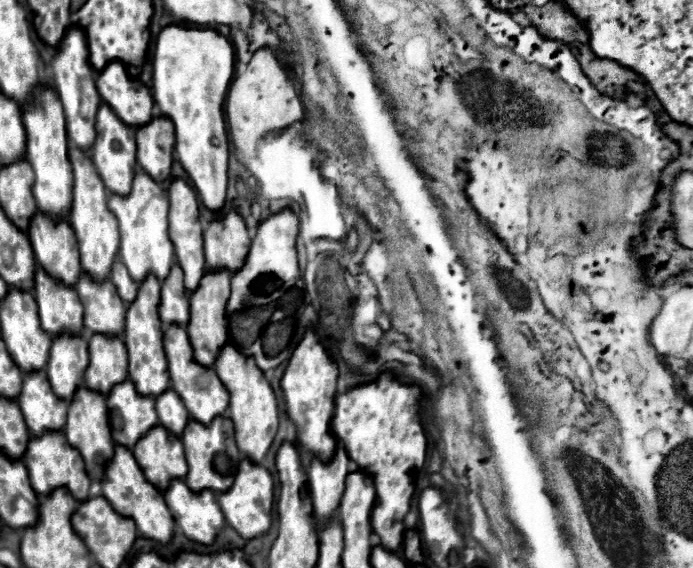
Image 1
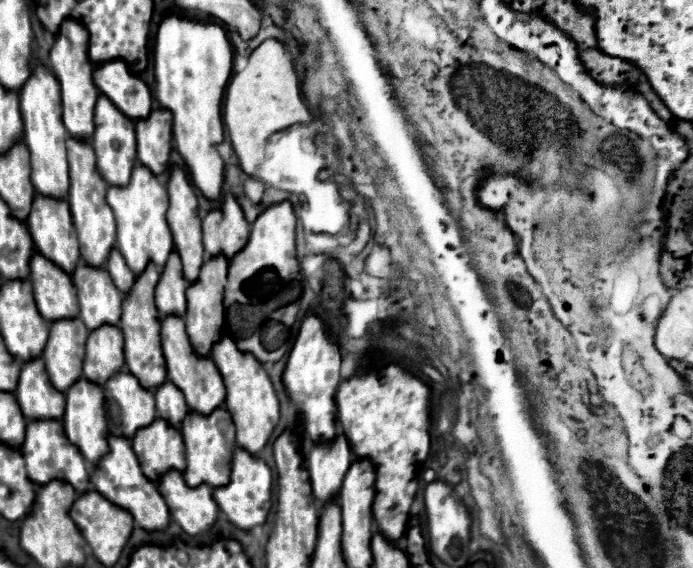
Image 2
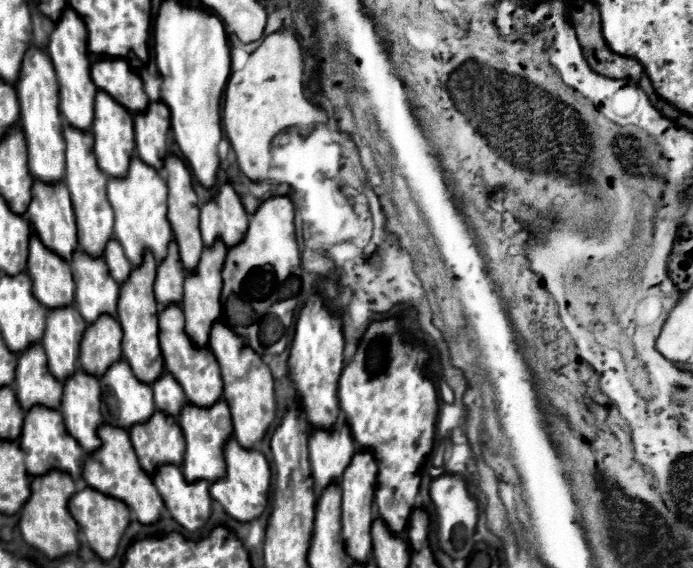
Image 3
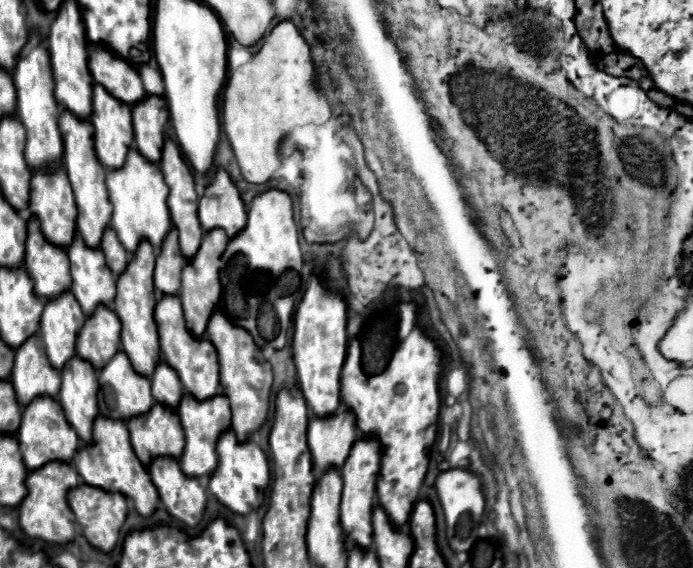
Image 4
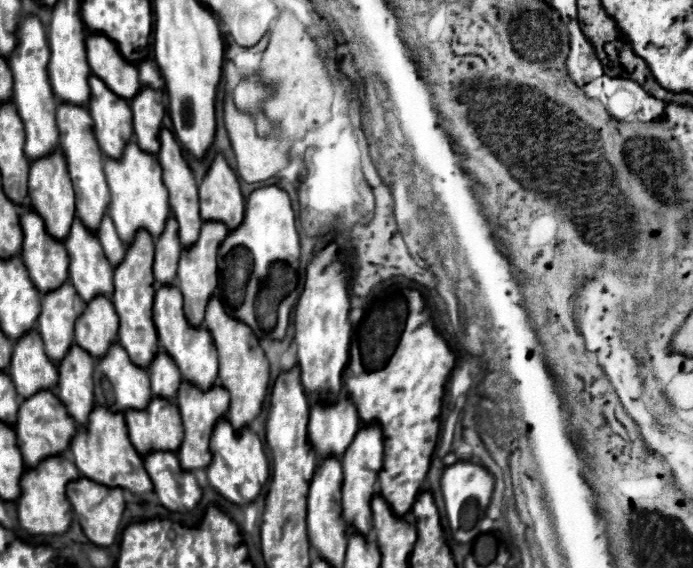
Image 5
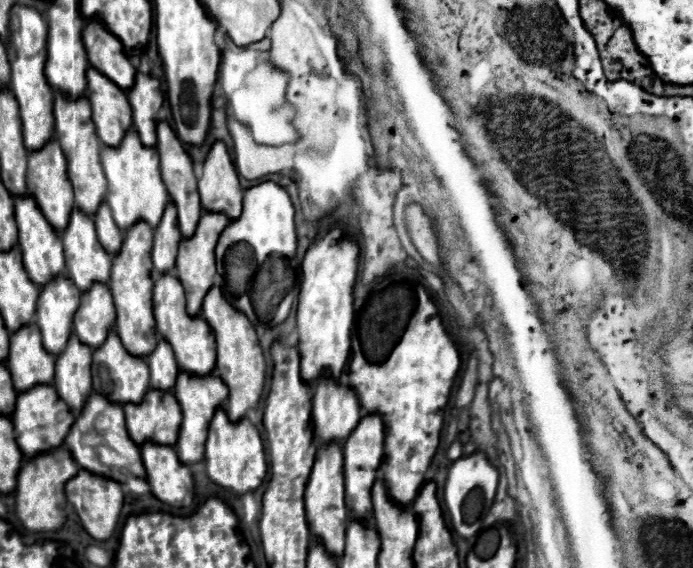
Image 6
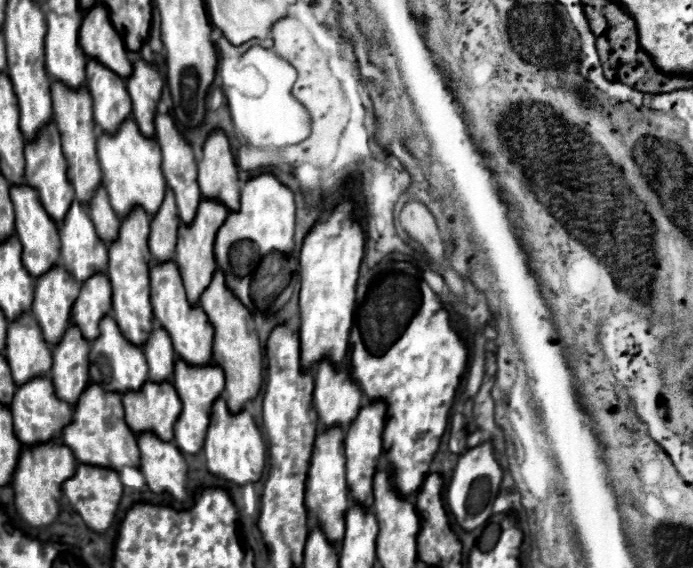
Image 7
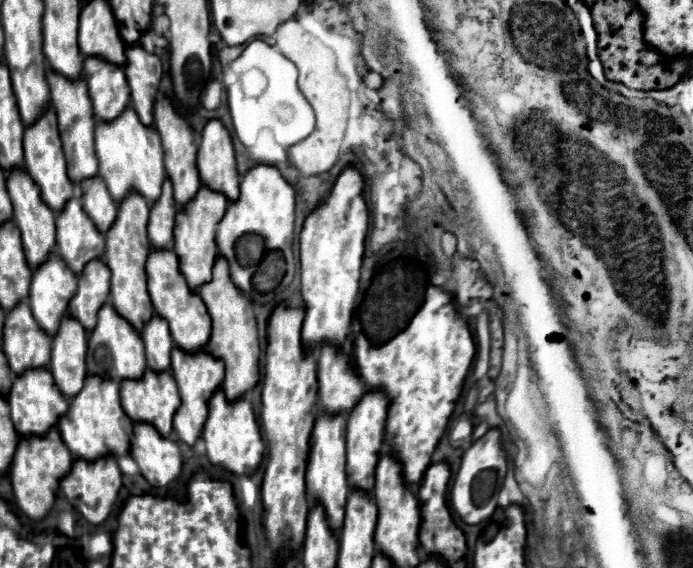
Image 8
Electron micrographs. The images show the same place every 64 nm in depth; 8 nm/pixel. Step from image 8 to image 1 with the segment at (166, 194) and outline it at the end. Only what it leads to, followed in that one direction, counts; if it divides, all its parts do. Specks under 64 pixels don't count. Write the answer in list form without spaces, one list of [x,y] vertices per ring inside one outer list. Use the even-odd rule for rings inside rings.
[[[174,262],[168,278],[160,286],[160,320],[164,326],[168,326],[170,322],[186,326],[188,318],[190,318],[190,304],[182,282],[182,268]]]

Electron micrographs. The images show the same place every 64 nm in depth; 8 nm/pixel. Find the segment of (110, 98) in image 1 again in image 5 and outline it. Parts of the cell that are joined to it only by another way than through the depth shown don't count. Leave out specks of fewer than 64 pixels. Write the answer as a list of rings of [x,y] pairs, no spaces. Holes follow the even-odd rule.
[[[88,34],[88,64],[92,74],[102,78],[112,92],[130,100],[140,90],[138,70],[124,60],[116,42],[104,34]]]

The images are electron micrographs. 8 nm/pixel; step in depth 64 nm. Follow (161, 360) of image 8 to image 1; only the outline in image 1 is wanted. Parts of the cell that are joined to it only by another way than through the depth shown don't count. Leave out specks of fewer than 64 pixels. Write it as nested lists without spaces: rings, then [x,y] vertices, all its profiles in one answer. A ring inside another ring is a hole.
[[[168,388],[164,396],[156,398],[156,414],[160,418],[160,424],[164,424],[170,432],[182,434],[186,422],[188,422],[188,412],[184,412],[184,404],[180,404],[180,396]]]

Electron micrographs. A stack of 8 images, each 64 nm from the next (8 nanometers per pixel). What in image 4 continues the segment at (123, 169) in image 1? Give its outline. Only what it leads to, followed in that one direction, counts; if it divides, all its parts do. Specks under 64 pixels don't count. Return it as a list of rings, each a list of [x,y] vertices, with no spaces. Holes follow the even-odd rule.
[[[94,82],[90,122],[94,126],[94,148],[100,162],[108,168],[120,168],[134,142],[132,110],[122,100],[108,96],[108,90]]]

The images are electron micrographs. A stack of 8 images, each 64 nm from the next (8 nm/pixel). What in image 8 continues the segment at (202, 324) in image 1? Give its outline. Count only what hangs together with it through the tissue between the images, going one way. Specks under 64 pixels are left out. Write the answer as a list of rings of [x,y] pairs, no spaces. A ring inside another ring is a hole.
[[[202,184],[194,196],[184,208],[178,208],[176,212],[176,228],[174,228],[174,252],[180,262],[180,270],[188,280],[188,286],[196,290],[200,284],[208,282],[212,278],[212,266],[216,258],[216,226],[222,220],[228,206],[228,198],[222,192],[212,192],[206,184]]]

